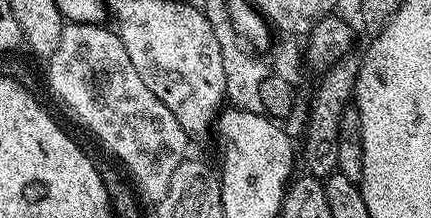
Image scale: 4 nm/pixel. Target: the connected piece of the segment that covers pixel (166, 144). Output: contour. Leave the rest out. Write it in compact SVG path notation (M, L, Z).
M66 22L57 50L46 65L52 91L79 116L85 128L99 136L100 143L129 174L138 196L159 202L169 191L173 171L188 156L189 134L177 123L173 111L145 87L145 79L137 75L119 34L102 24Z

